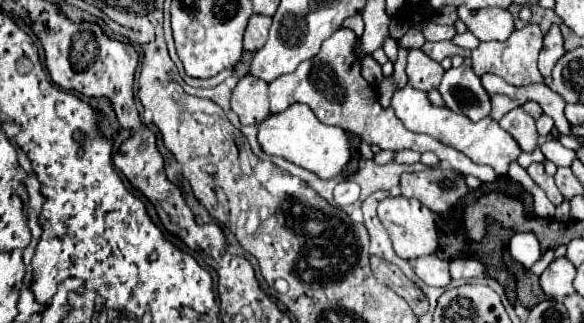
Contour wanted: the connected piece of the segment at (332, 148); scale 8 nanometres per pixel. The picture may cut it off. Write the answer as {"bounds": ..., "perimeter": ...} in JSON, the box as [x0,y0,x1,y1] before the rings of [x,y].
{"bounds":[257,105,351,179],"perimeter":[[[291,105],[283,113],[269,115],[261,125],[259,125],[259,135],[257,141],[267,155],[283,157],[311,173],[315,173],[321,179],[333,179],[341,175],[341,171],[347,167],[351,159],[349,151],[349,139],[343,129],[331,127],[321,123],[307,105]]]}

